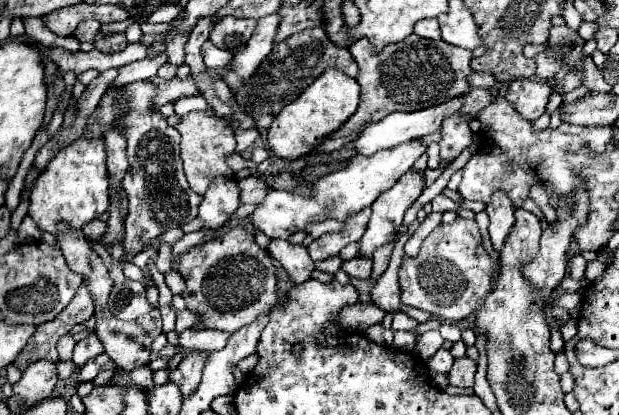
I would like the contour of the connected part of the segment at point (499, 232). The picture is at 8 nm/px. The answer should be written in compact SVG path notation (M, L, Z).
M495 192L495 196L491 198L491 204L487 204L487 214L489 214L489 236L493 242L495 250L503 248L503 242L511 230L511 226L515 224L515 216L513 216L515 208L511 204L511 200L507 200L507 196L503 196L503 192Z

